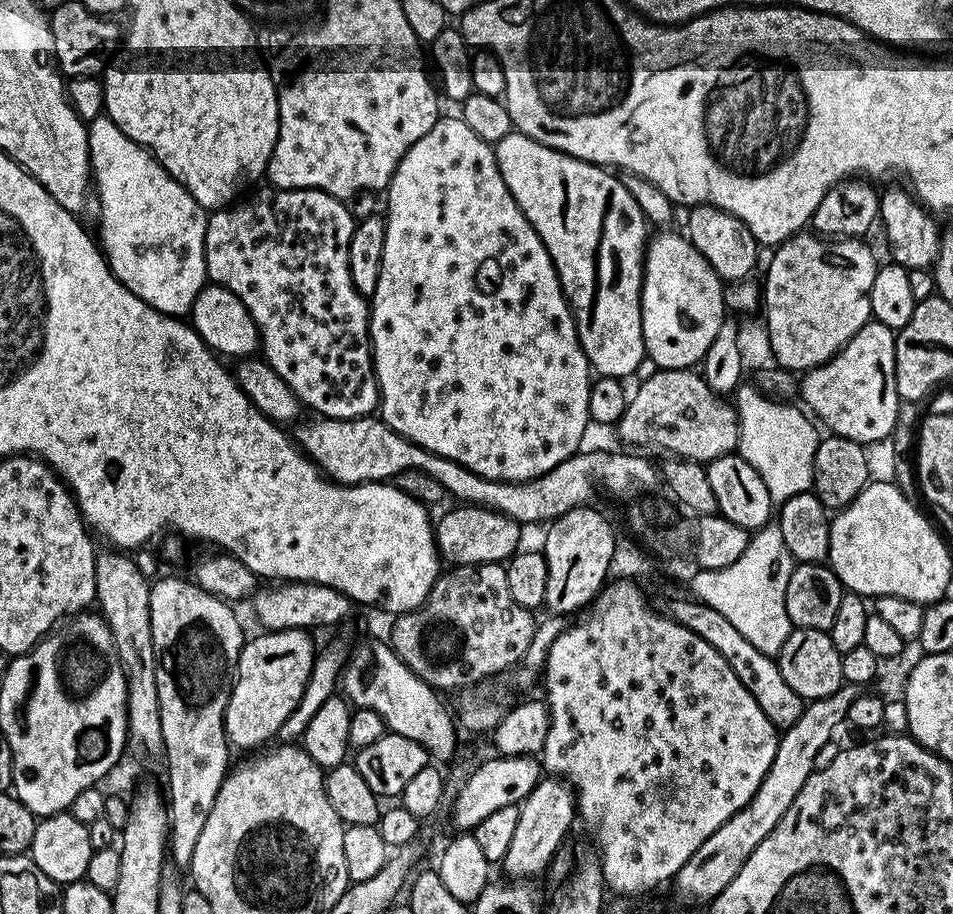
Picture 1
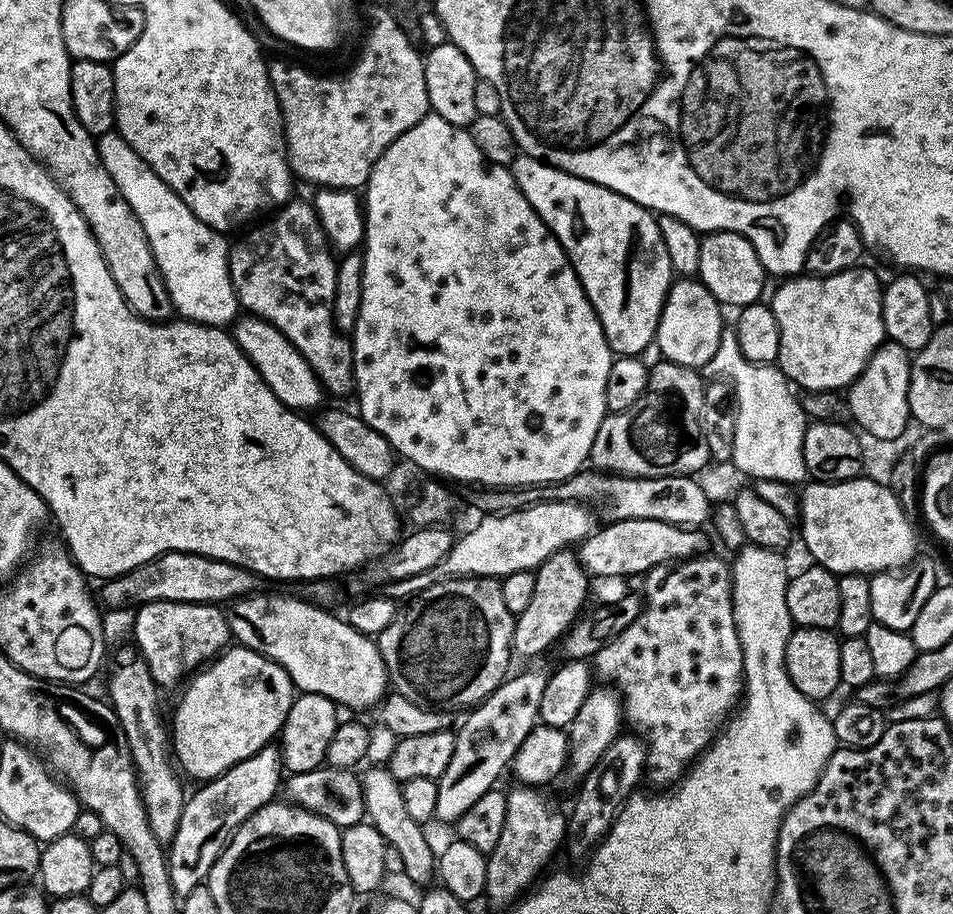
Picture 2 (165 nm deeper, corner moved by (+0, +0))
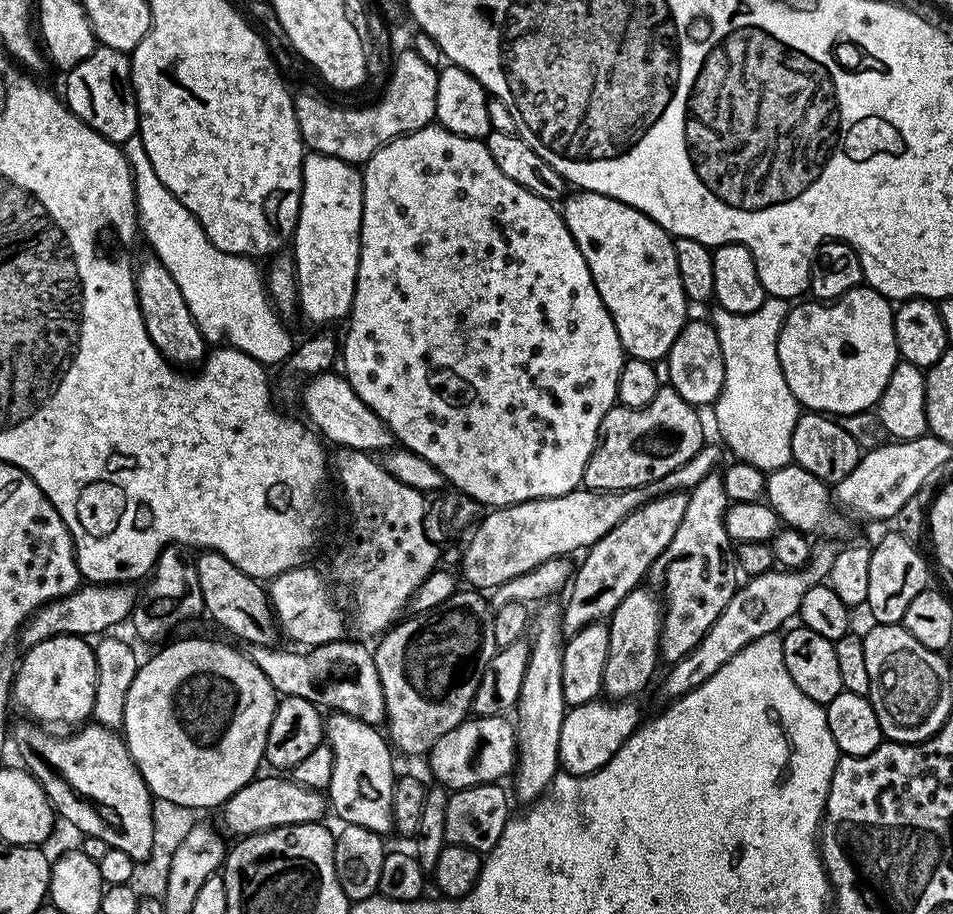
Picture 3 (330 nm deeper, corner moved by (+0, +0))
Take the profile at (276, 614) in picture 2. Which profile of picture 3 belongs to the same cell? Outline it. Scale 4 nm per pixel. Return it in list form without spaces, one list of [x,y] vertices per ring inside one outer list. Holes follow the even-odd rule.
[[[201,551],[196,556],[198,586],[202,586],[204,612],[212,615],[212,620],[220,628],[225,628],[232,636],[244,640],[245,645],[262,644],[272,646],[277,643],[278,625],[268,602],[265,585],[247,576],[234,562],[230,562],[217,552]]]

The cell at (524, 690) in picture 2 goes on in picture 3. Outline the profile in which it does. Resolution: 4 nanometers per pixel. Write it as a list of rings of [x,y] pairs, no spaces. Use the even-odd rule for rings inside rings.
[[[671,492],[635,508],[614,530],[583,553],[584,561],[578,564],[570,581],[568,605],[562,608],[562,627],[565,633],[575,634],[591,624],[607,621],[618,610],[622,598],[641,587],[644,575],[652,572],[652,563],[670,546],[682,514],[686,514],[687,492]]]

